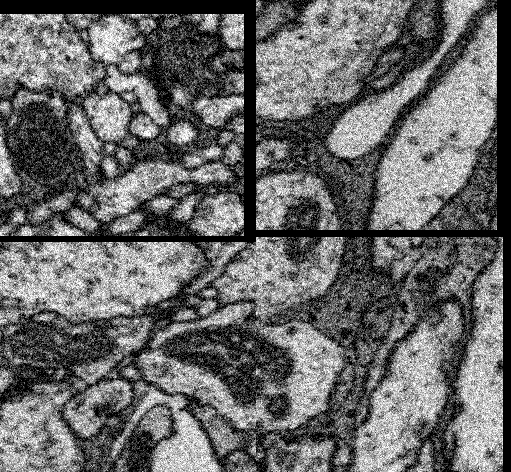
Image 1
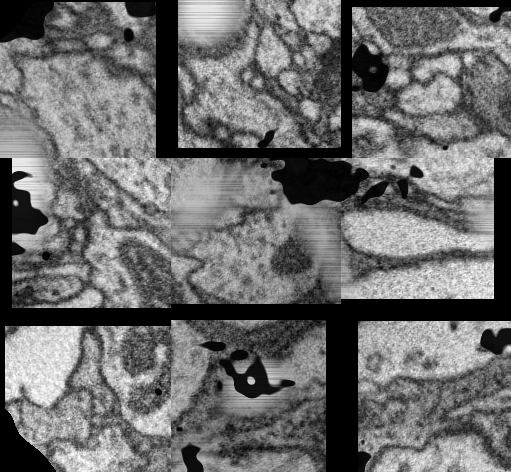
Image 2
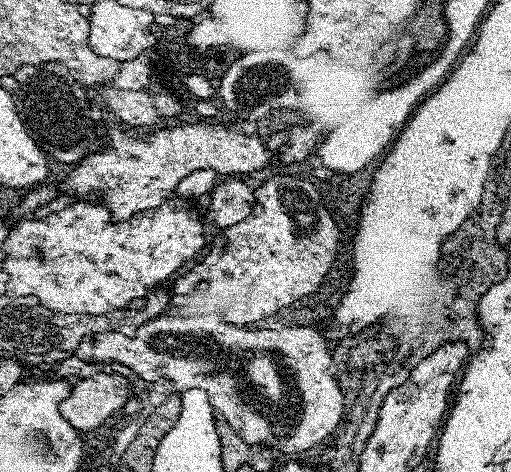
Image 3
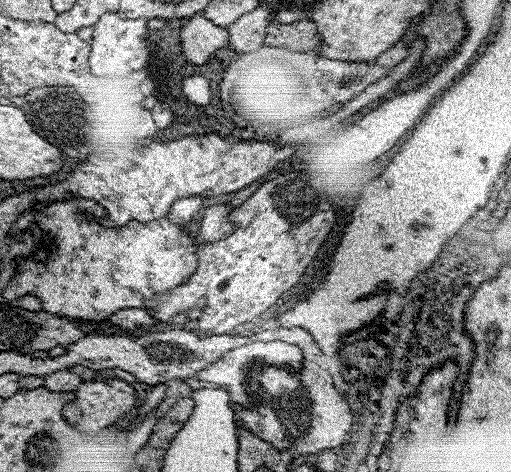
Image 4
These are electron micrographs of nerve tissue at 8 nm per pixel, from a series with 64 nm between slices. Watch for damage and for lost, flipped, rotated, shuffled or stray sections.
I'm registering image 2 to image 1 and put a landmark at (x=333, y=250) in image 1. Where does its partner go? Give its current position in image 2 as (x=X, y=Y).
(x=293, y=296)

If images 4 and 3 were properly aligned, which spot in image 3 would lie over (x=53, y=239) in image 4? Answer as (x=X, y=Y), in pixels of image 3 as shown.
(x=52, y=247)

